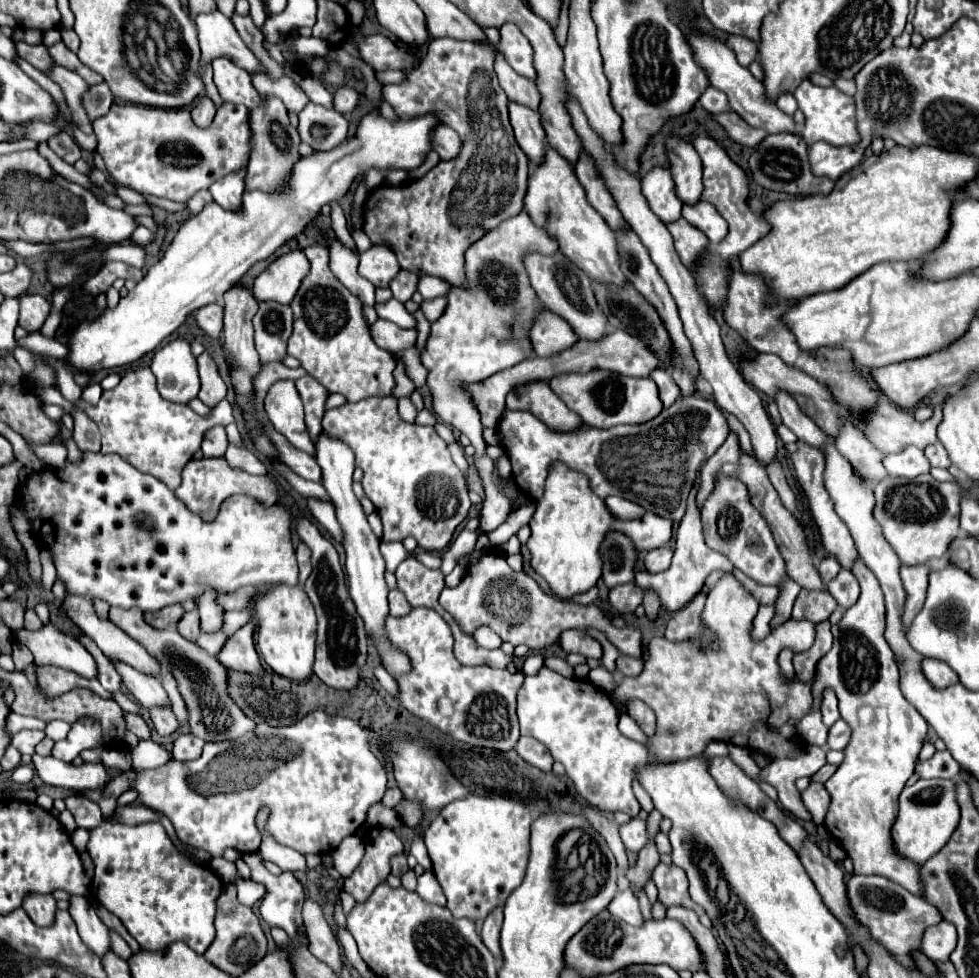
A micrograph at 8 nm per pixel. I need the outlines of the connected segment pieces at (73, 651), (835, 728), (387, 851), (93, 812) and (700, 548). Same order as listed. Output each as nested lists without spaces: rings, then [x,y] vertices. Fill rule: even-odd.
[[[46,623],[38,631],[18,629],[12,635],[32,651],[36,665],[64,667],[86,679],[96,677],[96,663],[90,653],[74,637],[62,633],[54,623]]]
[[[838,719],[828,731],[828,743],[826,745],[828,745],[828,749],[842,751],[848,745],[848,741],[850,741],[850,727],[846,725],[844,719]]]
[[[372,829],[366,837],[366,855],[364,859],[360,861],[360,865],[354,869],[354,873],[350,877],[346,877],[346,883],[344,883],[344,891],[350,893],[354,897],[356,903],[360,901],[366,901],[370,897],[370,893],[376,889],[376,885],[384,883],[386,877],[390,875],[392,867],[390,866],[390,858],[398,853],[404,851],[404,845],[393,829]]]
[[[70,795],[70,797],[64,797],[64,803],[66,803],[66,809],[74,815],[78,827],[84,827],[84,829],[94,829],[98,827],[104,817],[100,813],[100,807],[80,795]]]
[[[696,477],[696,483],[690,491],[690,497],[688,497],[688,507],[686,507],[686,515],[682,517],[680,521],[680,527],[676,531],[676,551],[674,551],[674,557],[672,557],[672,565],[668,571],[664,573],[656,573],[656,575],[650,575],[646,571],[636,571],[636,585],[642,587],[644,591],[652,589],[658,599],[660,599],[660,607],[674,613],[678,609],[682,609],[694,595],[700,593],[706,577],[716,571],[716,569],[724,569],[724,571],[732,572],[732,563],[726,561],[724,555],[712,551],[706,547],[704,543],[704,535],[702,535],[702,523],[700,523],[700,509],[696,505],[696,493],[698,493],[698,481],[700,477]]]

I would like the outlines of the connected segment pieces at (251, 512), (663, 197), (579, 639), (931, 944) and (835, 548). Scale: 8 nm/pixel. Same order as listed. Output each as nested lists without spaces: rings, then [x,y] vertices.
[[[84,453],[76,465],[68,461],[64,469],[50,467],[26,481],[12,507],[16,505],[24,509],[38,543],[52,551],[58,579],[64,581],[66,589],[90,599],[100,597],[114,607],[160,611],[166,605],[198,597],[206,587],[230,593],[244,585],[298,585],[298,567],[290,541],[294,517],[288,507],[264,507],[250,497],[234,495],[222,503],[216,521],[206,523],[188,511],[162,481],[138,473],[118,455]]]
[[[652,169],[642,179],[642,193],[650,209],[664,221],[678,221],[682,211],[682,201],[676,197],[676,187],[668,169]]]
[[[568,629],[566,633],[562,633],[560,643],[562,643],[562,647],[564,647],[566,653],[580,653],[584,657],[598,659],[598,661],[604,655],[600,641],[594,639],[594,637],[590,637],[588,633],[584,633],[580,629]]]
[[[942,921],[926,929],[922,939],[922,951],[926,957],[934,961],[948,961],[954,947],[956,947],[956,929],[952,923]]]
[[[798,441],[798,451],[790,455],[792,459],[792,467],[794,467],[794,473],[796,473],[796,479],[808,499],[808,507],[810,507],[810,515],[814,519],[814,523],[818,525],[818,531],[820,531],[820,537],[822,537],[822,547],[834,555],[838,559],[838,563],[844,567],[844,569],[852,569],[852,565],[858,561],[858,551],[854,547],[854,541],[848,533],[848,527],[846,523],[836,515],[834,511],[834,501],[832,497],[828,495],[826,487],[824,487],[824,465],[826,465],[826,459],[824,459],[824,453],[822,449],[814,449],[812,445],[806,445],[804,441]]]

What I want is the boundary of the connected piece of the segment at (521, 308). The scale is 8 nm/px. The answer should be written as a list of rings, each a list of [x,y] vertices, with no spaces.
[[[520,211],[518,215],[502,221],[496,229],[492,229],[482,239],[472,243],[470,249],[466,251],[466,277],[470,281],[470,289],[452,287],[452,291],[448,293],[448,307],[446,307],[444,315],[432,323],[432,331],[428,335],[426,347],[422,351],[422,365],[428,369],[426,385],[432,393],[434,415],[442,423],[446,423],[452,429],[466,435],[472,441],[478,455],[486,453],[486,445],[482,439],[480,413],[476,411],[474,401],[470,401],[468,385],[484,381],[486,377],[490,377],[498,371],[504,371],[532,355],[528,331],[538,315],[540,299],[536,297],[534,289],[530,287],[528,275],[522,265],[522,257],[528,253],[534,253],[534,251],[544,253],[544,255],[554,255],[558,251],[558,243],[550,235],[546,235],[546,231],[542,227],[534,225],[526,211]]]

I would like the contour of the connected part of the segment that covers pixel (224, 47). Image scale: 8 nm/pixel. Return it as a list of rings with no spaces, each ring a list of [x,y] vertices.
[[[220,11],[198,15],[196,25],[198,25],[198,39],[202,49],[198,75],[202,73],[202,65],[206,61],[212,61],[214,57],[226,57],[240,69],[246,69],[250,75],[262,73],[262,65],[258,65],[258,57],[254,57],[254,53],[246,49],[244,41],[240,39],[238,31],[234,29],[232,21],[226,15],[222,15]]]

